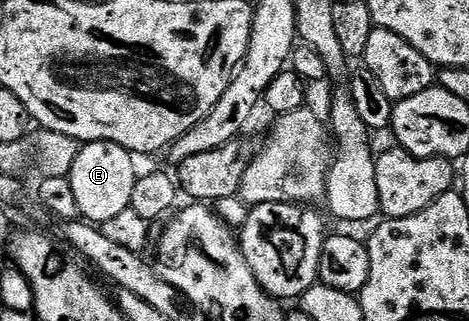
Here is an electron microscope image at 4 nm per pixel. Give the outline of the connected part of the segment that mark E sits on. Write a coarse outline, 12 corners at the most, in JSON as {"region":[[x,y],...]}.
{"region":[[89,141],[69,176],[79,215],[102,227],[130,209],[133,154]]}

